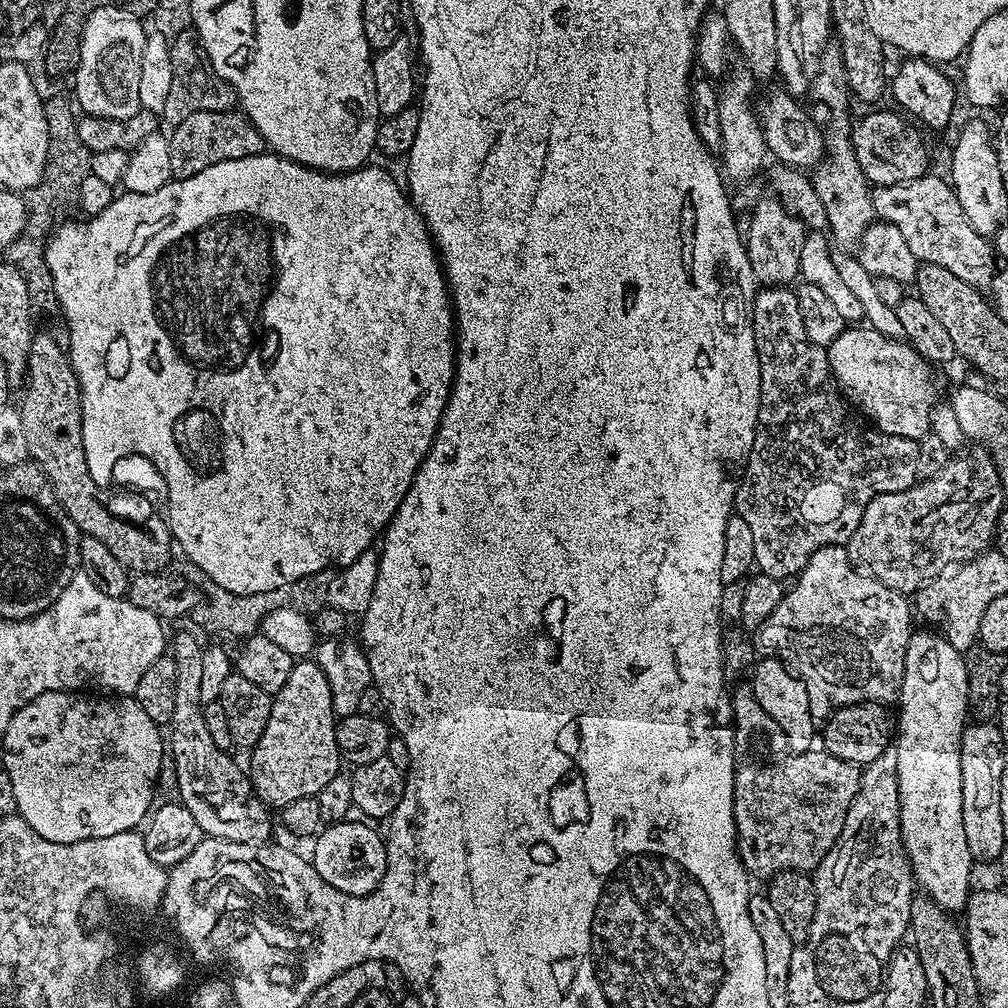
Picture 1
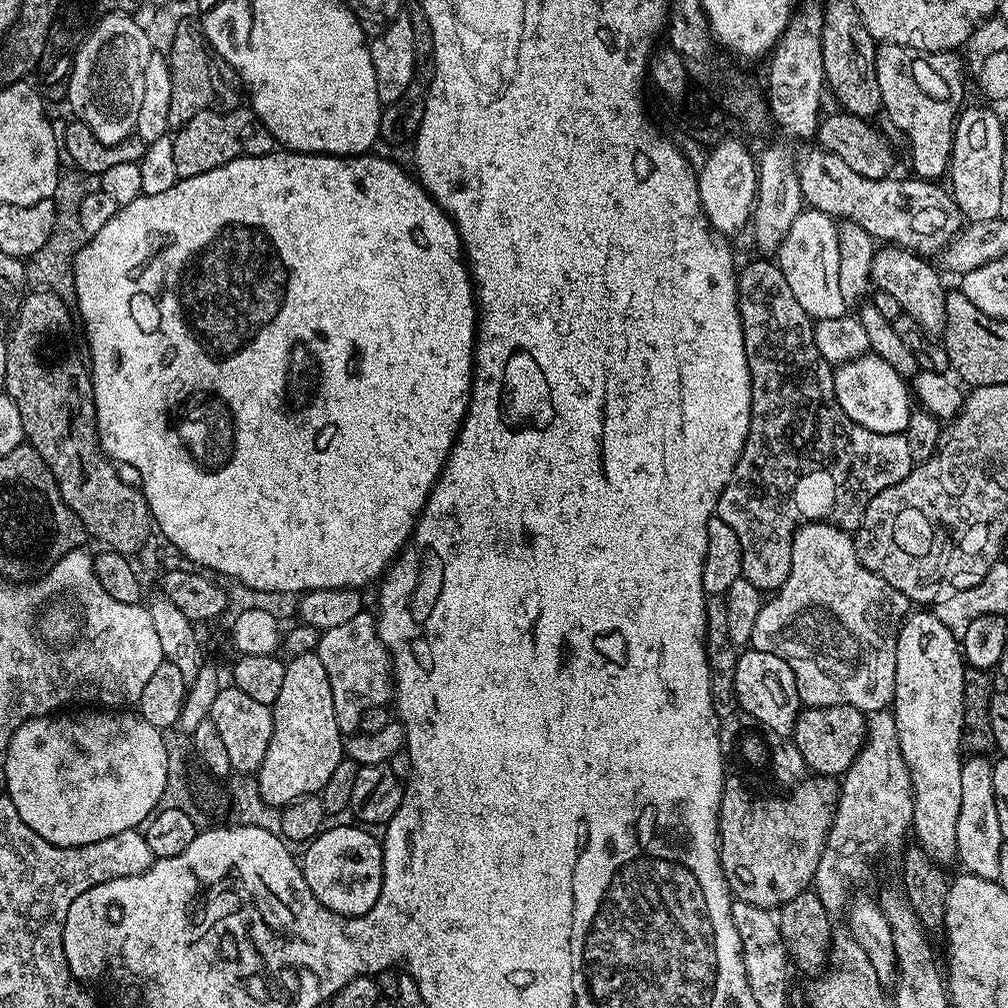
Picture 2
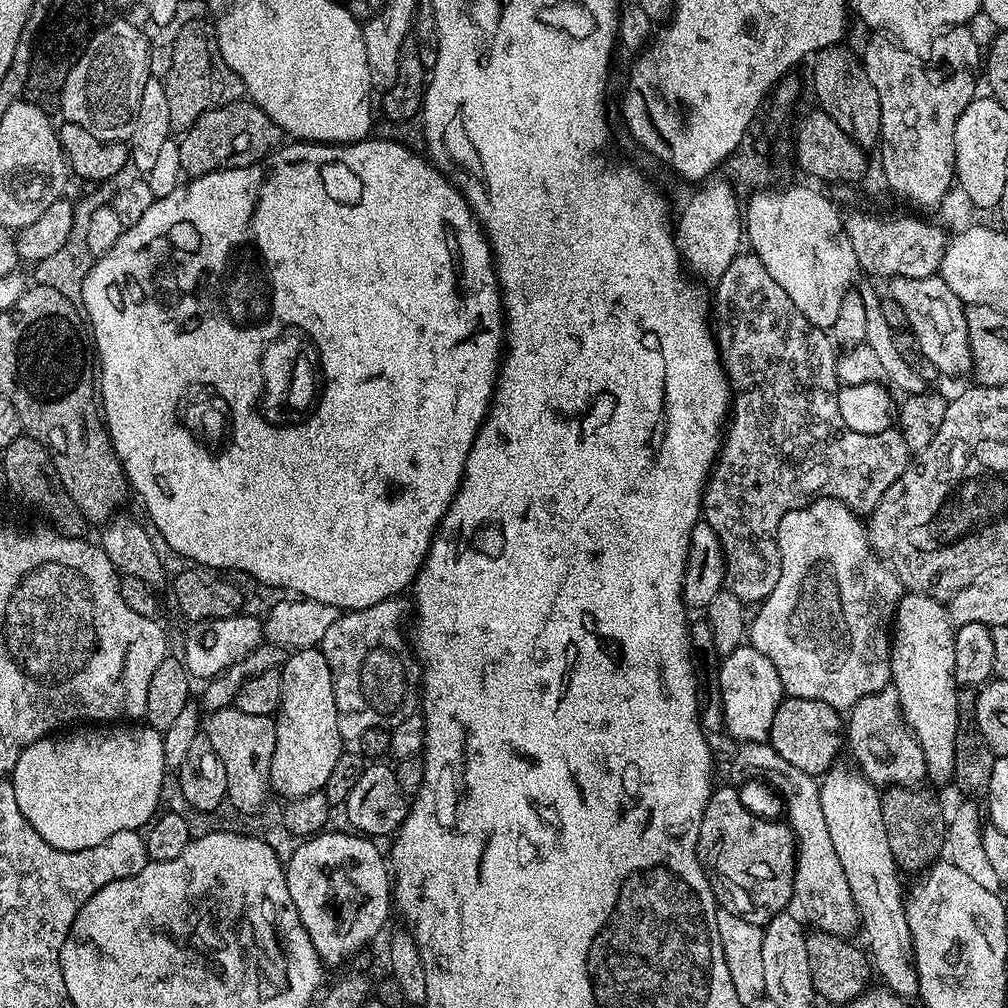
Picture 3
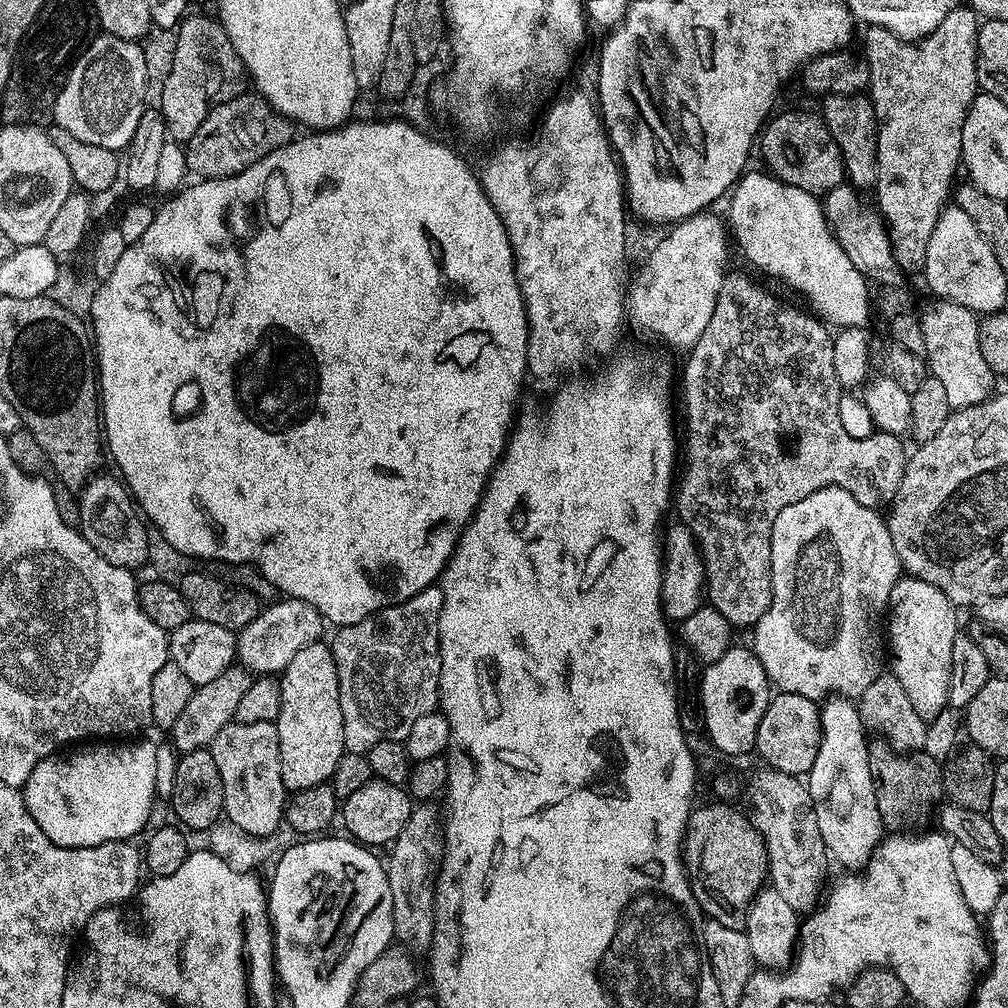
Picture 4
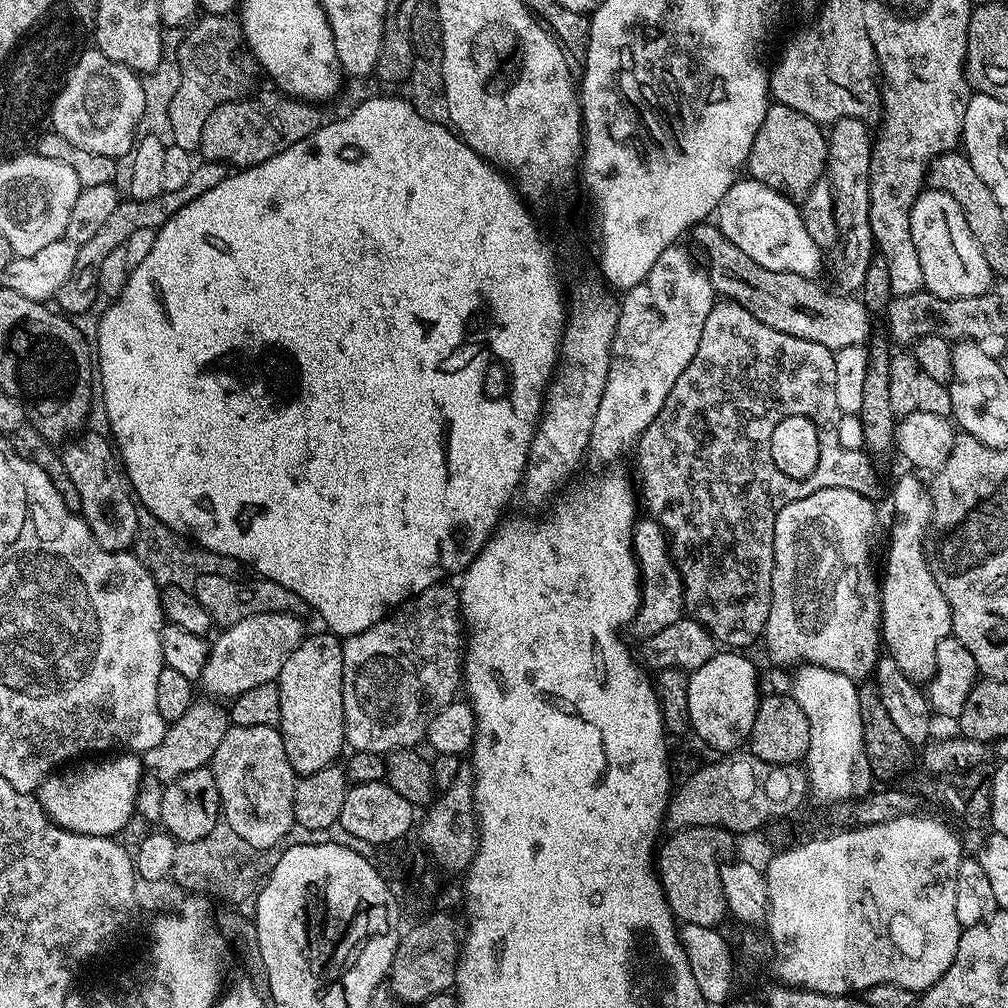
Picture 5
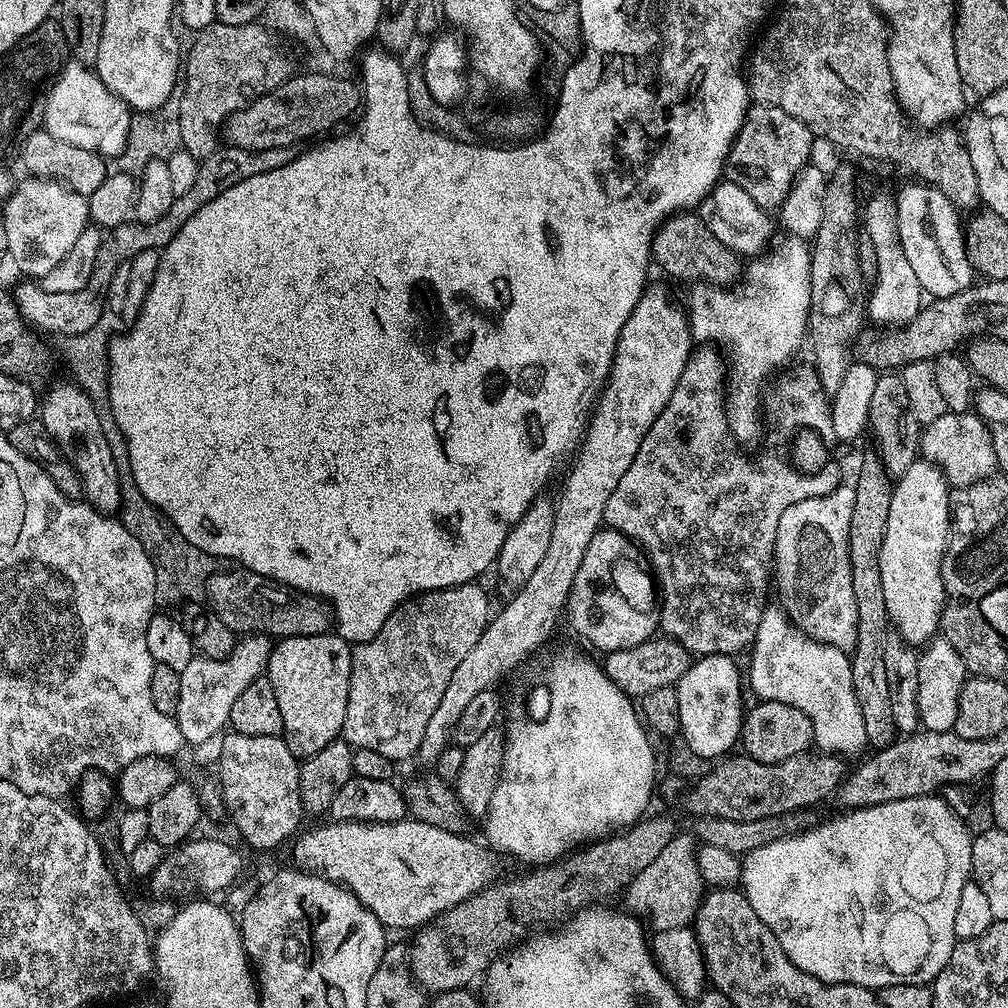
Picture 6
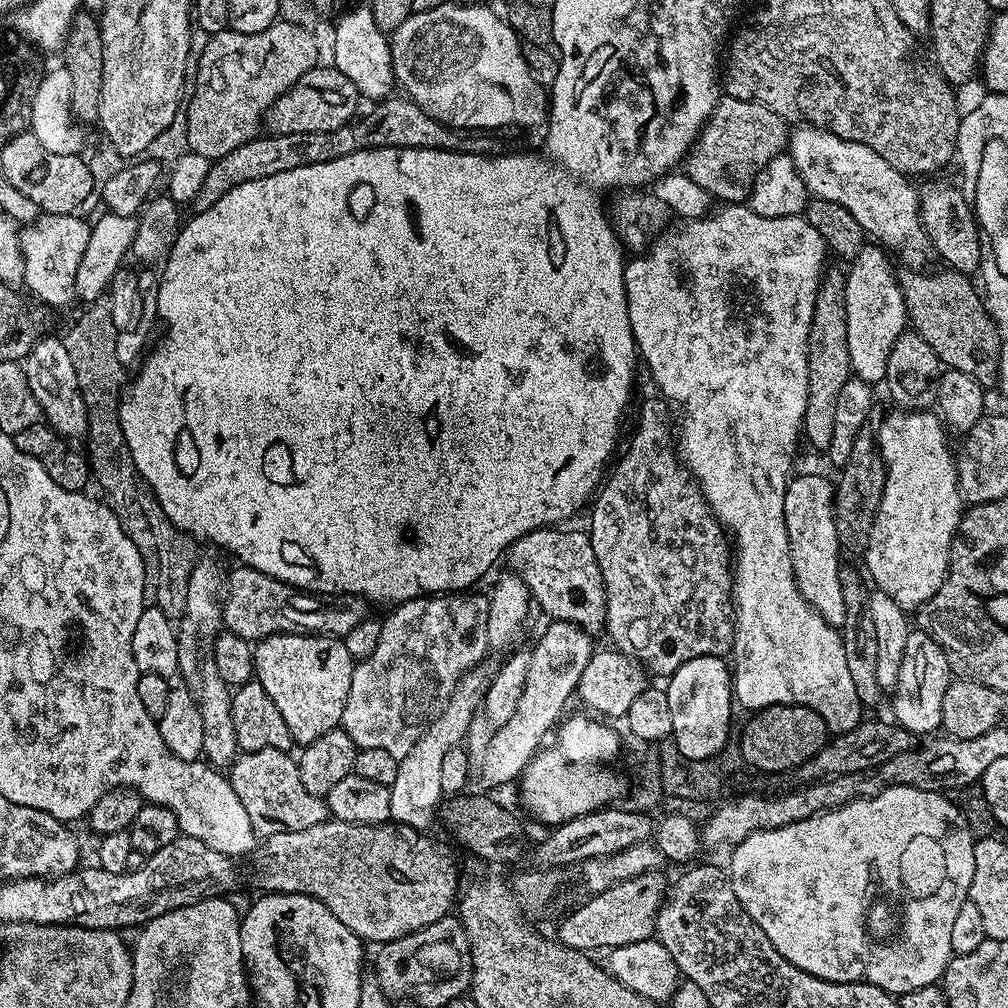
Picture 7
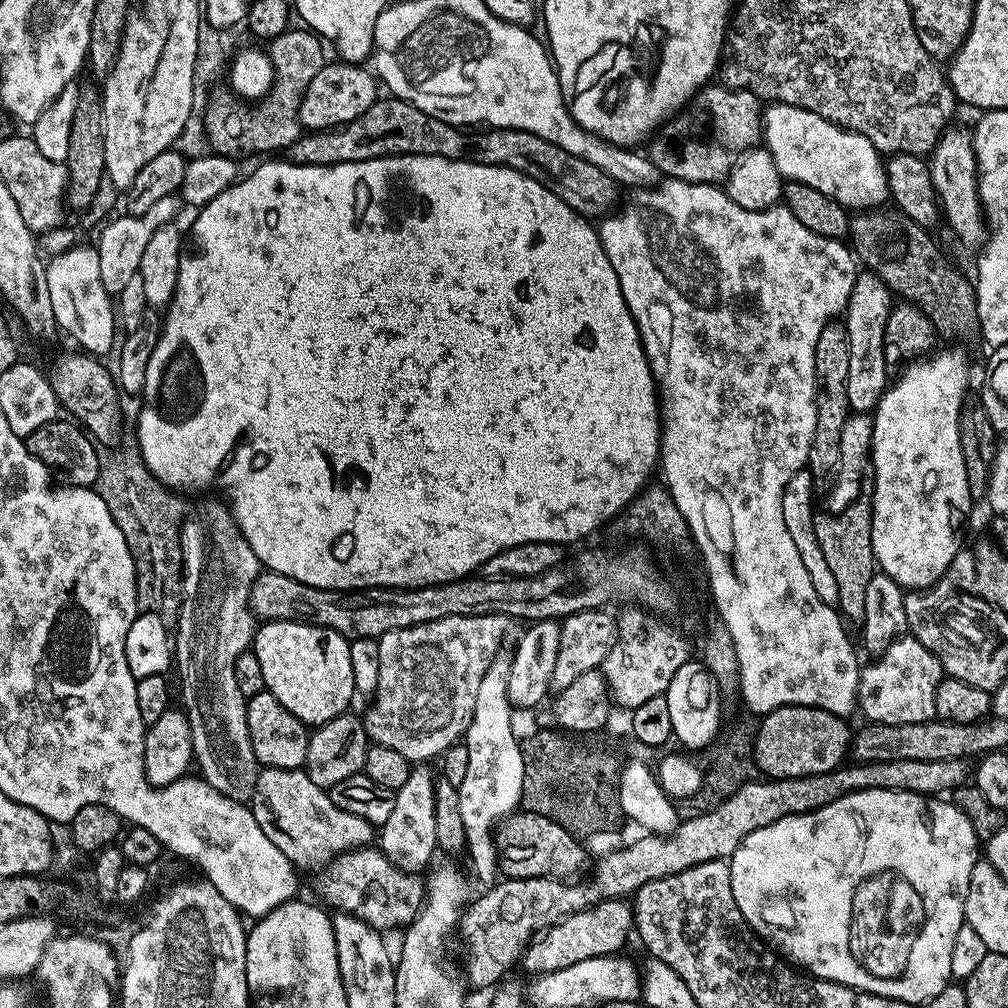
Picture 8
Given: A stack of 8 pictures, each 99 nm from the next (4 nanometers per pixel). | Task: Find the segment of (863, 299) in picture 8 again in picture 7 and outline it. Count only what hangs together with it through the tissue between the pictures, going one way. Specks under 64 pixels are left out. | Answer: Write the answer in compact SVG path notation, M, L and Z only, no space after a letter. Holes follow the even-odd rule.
M872 246L860 252L856 260L851 261L847 269L844 285L844 301L846 302L846 344L850 350L850 362L854 376L871 386L878 385L888 374L890 350L899 336L909 327L908 306L904 301L904 290L901 277L896 277L896 268L887 251L880 246Z

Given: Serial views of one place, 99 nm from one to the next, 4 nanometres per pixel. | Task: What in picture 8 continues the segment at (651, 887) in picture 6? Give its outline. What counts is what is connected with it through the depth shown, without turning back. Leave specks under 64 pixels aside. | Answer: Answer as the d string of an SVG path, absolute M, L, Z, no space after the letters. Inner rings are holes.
M604 898L600 903L592 905L592 907L582 910L581 912L573 912L564 920L559 920L552 928L545 928L539 933L525 948L522 955L522 965L531 974L543 974L553 972L554 970L562 970L566 966L574 966L574 962L582 962L586 958L594 958L595 956L610 956L619 953L619 948L631 937L634 932L634 917L632 914L631 903L624 898Z

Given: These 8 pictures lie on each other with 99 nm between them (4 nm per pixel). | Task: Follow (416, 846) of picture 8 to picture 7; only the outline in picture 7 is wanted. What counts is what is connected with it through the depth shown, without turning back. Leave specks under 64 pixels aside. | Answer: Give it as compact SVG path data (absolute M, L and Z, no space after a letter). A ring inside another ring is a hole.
M473 670L462 677L456 691L448 697L447 704L440 709L432 725L424 731L414 750L400 757L398 778L394 778L394 782L390 785L392 789L390 814L395 823L419 830L428 830L432 820L434 824L438 809L445 799L441 781L442 761L449 750L459 748L465 743L464 735L471 730L476 711L478 713L481 711L482 701L485 699L489 685L487 679L484 681L480 670Z

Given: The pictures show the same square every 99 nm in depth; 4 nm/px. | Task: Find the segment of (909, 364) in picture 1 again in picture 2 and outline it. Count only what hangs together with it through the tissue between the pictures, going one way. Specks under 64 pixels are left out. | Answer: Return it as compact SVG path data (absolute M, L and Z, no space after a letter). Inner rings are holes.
M865 354L839 365L832 377L838 406L842 406L846 418L878 434L903 434L914 411L914 400L909 385L908 388L904 385L905 377L897 373L889 361L873 354Z

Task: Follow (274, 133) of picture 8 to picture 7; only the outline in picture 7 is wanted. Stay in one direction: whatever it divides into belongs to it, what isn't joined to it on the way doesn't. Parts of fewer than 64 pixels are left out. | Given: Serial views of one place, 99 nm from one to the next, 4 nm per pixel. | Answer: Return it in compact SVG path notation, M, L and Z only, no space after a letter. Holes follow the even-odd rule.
M282 19L270 25L266 30L262 30L258 34L238 34L231 30L222 32L213 32L207 37L208 40L204 44L204 49L200 52L200 61L194 64L194 80L196 76L196 85L191 85L190 99L186 104L186 134L188 135L189 149L198 154L202 154L202 158L207 160L221 160L226 154L230 154L230 150L234 150L238 146L242 146L246 142L256 139L262 128L262 121L267 117L268 107L274 103L279 96L286 94L286 90L290 90L294 86L294 82L298 82L298 78L302 78L302 74L306 74L311 68L317 67L321 63L320 60L320 44L316 41L317 33L310 28L303 28L300 25L292 25Z

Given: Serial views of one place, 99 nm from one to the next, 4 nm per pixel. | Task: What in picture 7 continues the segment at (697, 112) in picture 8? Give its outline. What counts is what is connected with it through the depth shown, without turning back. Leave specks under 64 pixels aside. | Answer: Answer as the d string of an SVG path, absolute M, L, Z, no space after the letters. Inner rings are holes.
M725 95L712 111L712 117L704 123L704 129L696 137L692 151L686 157L686 175L698 186L702 186L711 197L720 199L720 202L747 201L754 177L760 169L766 167L775 156L781 155L790 144L789 121L781 113L762 106L756 100L739 100L733 96Z

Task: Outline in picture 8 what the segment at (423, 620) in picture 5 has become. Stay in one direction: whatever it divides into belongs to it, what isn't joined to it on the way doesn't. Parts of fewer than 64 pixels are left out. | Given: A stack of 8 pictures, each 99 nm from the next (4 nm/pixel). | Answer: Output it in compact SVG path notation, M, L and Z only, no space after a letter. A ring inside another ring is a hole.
M455 616L426 622L402 630L390 630L378 640L378 686L371 697L372 709L363 717L372 744L390 746L410 762L432 762L467 733L474 718L474 698L482 676L494 657L501 655L500 643L510 624L506 616Z

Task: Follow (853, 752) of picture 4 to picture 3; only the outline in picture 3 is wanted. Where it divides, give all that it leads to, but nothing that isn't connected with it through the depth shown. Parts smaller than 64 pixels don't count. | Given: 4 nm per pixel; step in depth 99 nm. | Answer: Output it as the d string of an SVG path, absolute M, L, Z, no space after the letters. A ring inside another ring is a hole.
M834 766L825 772L819 781L821 792L821 806L823 817L826 818L826 827L830 832L830 839L834 842L835 853L842 862L846 872L846 879L850 884L853 902L862 921L862 932L868 935L867 951L870 953L871 963L875 971L884 975L883 983L891 992L905 998L912 998L920 991L916 961L912 955L912 930L908 915L904 909L906 903L905 885L900 885L902 873L896 867L894 854L890 854L890 838L886 838L886 826L882 822L882 806L880 805L881 793L877 785L871 784L864 775L855 767L840 768Z

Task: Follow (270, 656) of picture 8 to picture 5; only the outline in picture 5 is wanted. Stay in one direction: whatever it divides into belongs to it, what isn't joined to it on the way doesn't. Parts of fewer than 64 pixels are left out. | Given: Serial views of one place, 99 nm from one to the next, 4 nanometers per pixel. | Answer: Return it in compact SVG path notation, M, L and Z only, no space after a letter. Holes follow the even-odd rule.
M320 630L317 636L305 635L301 643L294 649L281 668L278 683L282 698L282 714L279 729L282 742L286 746L286 758L290 758L290 766L297 777L314 774L314 770L322 770L326 766L337 763L341 759L340 751L345 751L344 707L342 706L342 650L341 637L333 636L327 630Z

